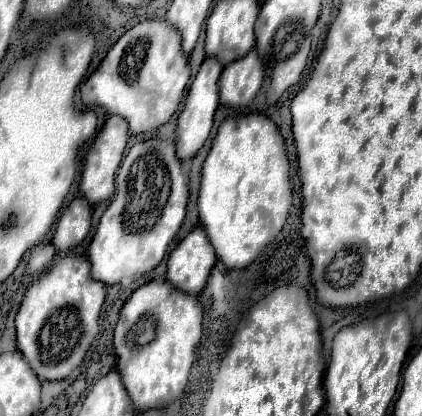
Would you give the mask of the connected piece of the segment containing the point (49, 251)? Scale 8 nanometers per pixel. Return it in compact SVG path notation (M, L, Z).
M53 244L35 246L35 248L31 250L29 260L27 260L27 270L29 270L33 276L37 276L37 274L45 272L45 270L51 266L53 258L55 258L55 246L53 246Z

